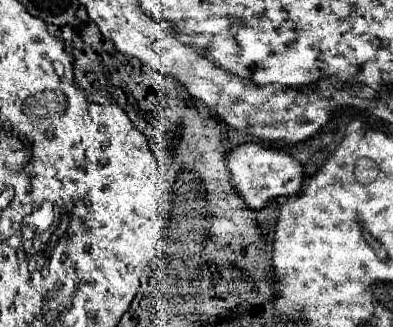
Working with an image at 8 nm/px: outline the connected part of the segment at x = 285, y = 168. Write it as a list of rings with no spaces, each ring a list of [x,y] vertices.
[[[244,143],[226,157],[236,191],[250,209],[262,209],[270,199],[280,195],[296,195],[302,187],[302,165],[284,151],[266,149],[258,143]]]

